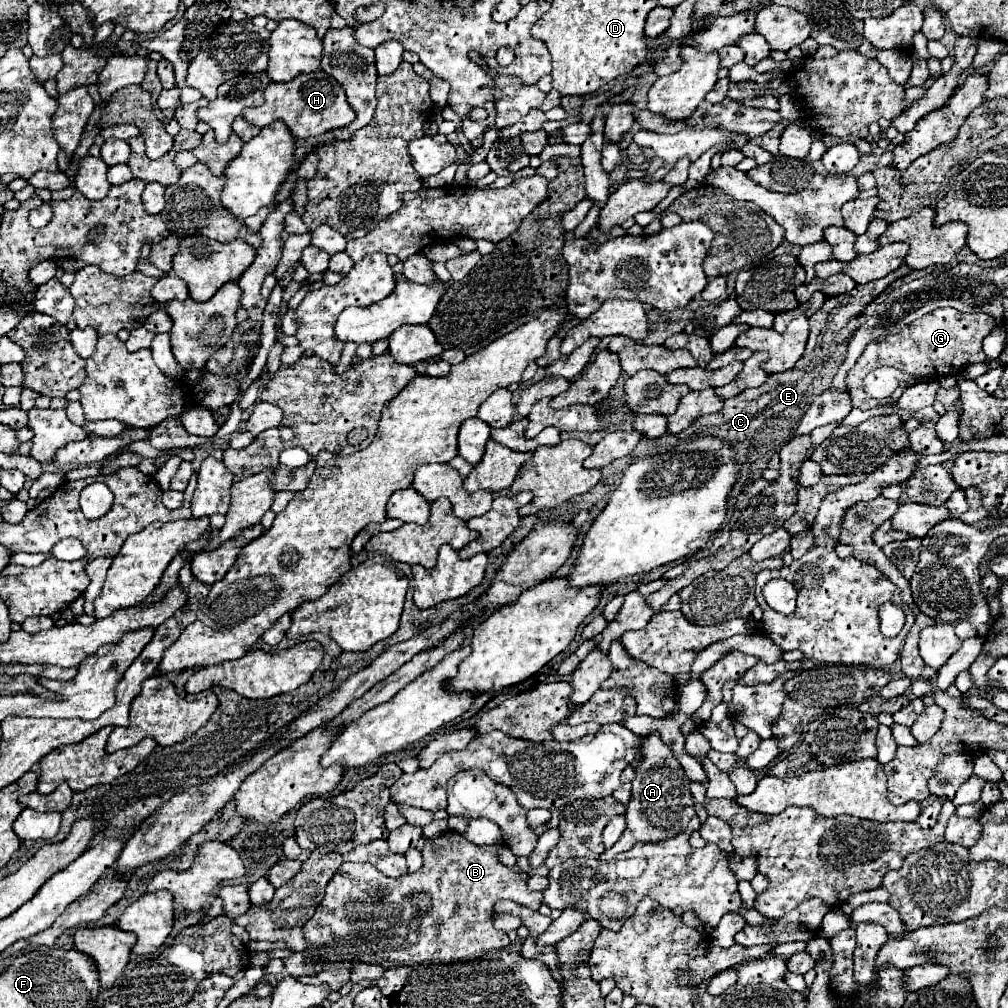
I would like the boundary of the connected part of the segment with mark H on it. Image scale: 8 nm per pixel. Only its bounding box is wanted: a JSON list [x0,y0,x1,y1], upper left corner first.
[242,71,356,139]

